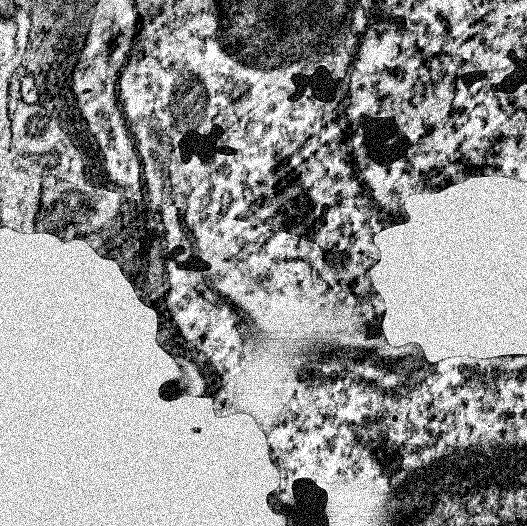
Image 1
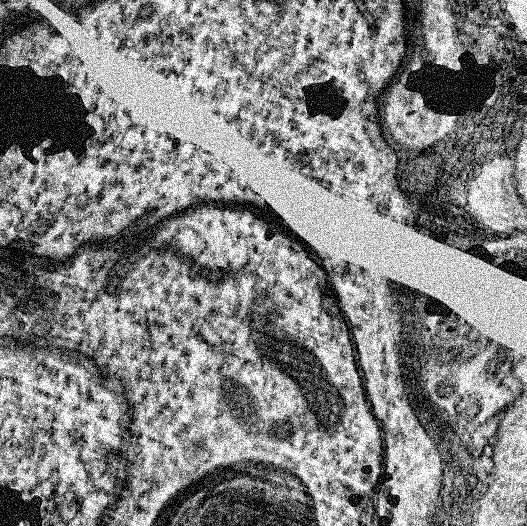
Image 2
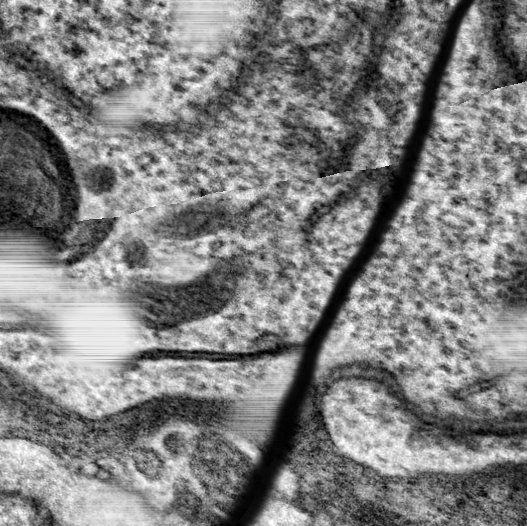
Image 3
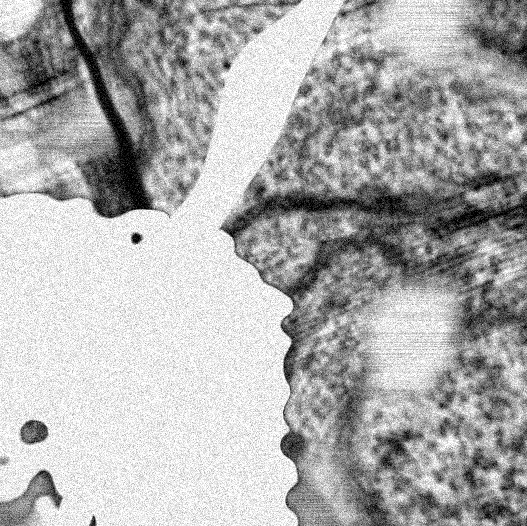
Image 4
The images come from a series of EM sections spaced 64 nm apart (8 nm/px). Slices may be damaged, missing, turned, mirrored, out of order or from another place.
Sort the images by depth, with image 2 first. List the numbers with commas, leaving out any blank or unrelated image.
2, 3, 4, 1

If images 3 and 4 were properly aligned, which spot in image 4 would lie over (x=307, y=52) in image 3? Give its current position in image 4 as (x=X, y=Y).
(x=482, y=285)

